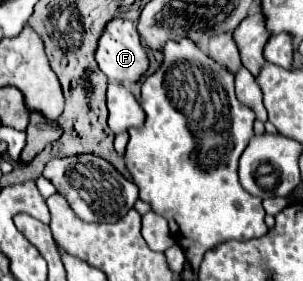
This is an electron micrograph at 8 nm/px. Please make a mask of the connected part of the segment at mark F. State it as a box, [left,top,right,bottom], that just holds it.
[95,18,149,84]

